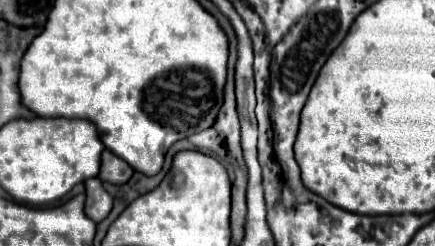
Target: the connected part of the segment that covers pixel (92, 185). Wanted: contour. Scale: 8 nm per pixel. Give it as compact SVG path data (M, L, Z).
M86 179L84 181L84 187L86 187L86 215L92 219L92 221L102 221L110 209L112 209L112 197L104 191L100 179Z

